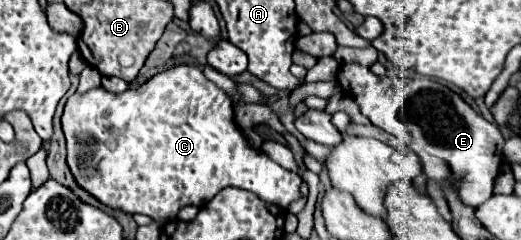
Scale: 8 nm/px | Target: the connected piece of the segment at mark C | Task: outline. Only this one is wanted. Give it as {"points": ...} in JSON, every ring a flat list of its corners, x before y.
{"points":[[189,64,159,72,143,86,129,88,121,94,107,92,103,86,87,90,85,94,75,92,69,96,61,118,67,138,67,166,75,182,101,204,125,214,145,214,155,222,175,220,183,206,201,208,227,186,249,190,265,202,283,204,283,208,287,208,301,196,301,178,281,168,245,138,233,118,231,98,221,92,223,90,217,88,201,68]]}

